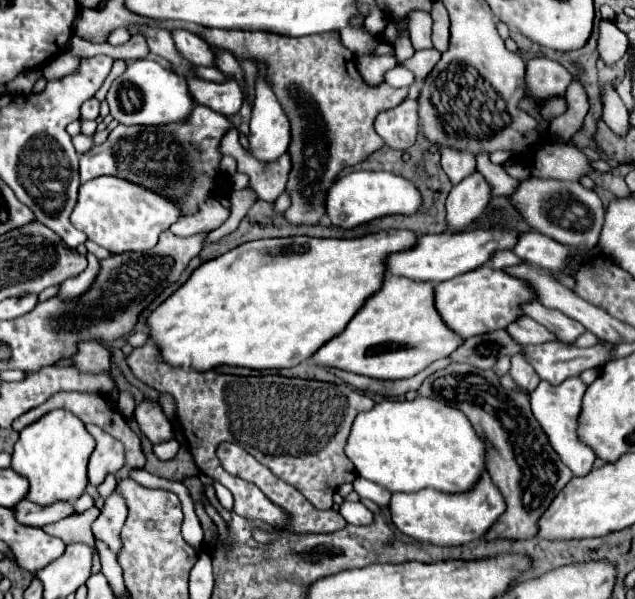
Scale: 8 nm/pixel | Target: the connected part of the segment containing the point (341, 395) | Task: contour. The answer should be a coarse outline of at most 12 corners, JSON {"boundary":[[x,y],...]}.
{"boundary":[[126,360],[176,398],[196,466],[236,514],[288,514],[222,468],[242,446],[318,510],[354,482],[344,444],[374,400],[346,384]]}

